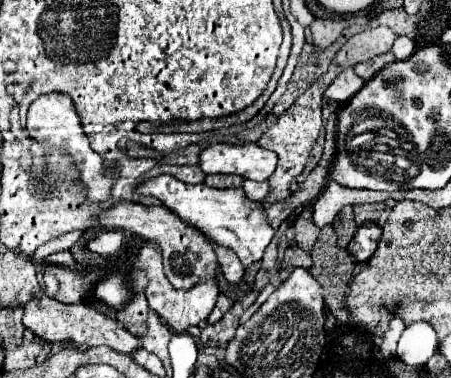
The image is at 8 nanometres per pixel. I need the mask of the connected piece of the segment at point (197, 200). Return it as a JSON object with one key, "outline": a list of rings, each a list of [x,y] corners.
{"outline":[[[158,175],[156,179],[148,179],[136,185],[134,193],[160,199],[168,209],[178,213],[184,221],[190,221],[214,243],[232,249],[240,257],[244,267],[248,267],[254,261],[260,261],[264,255],[264,249],[274,237],[274,231],[268,225],[266,215],[258,207],[252,209],[246,203],[246,195],[242,189],[214,189],[214,187],[208,187],[206,183],[190,185],[190,183],[178,181],[172,175]]]}

